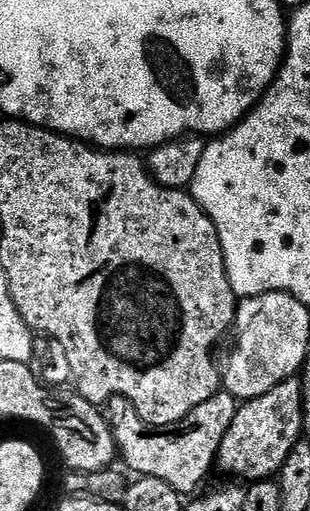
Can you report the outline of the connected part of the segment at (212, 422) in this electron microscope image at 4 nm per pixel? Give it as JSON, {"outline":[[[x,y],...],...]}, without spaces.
{"outline":[[[221,390],[214,394],[214,398],[202,402],[202,406],[190,410],[186,418],[165,428],[156,428],[140,419],[131,402],[113,398],[106,405],[106,419],[112,425],[119,459],[125,460],[136,471],[137,477],[162,478],[166,486],[174,486],[176,492],[187,494],[197,491],[195,488],[217,463],[222,438],[226,438],[226,430],[230,430],[230,422],[234,422],[237,407],[236,397]]]}

